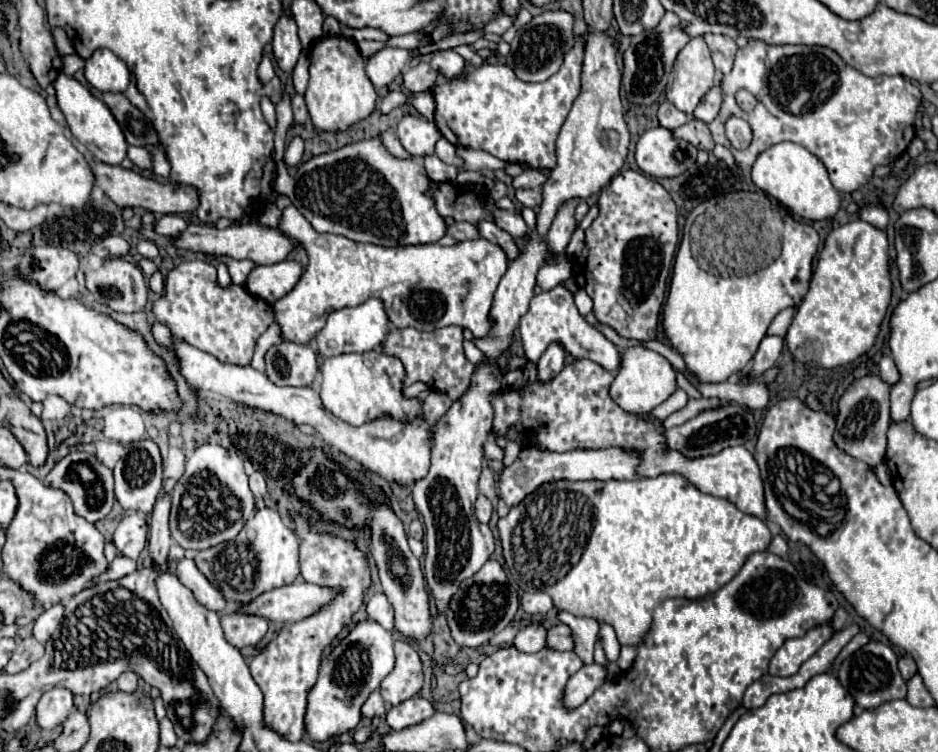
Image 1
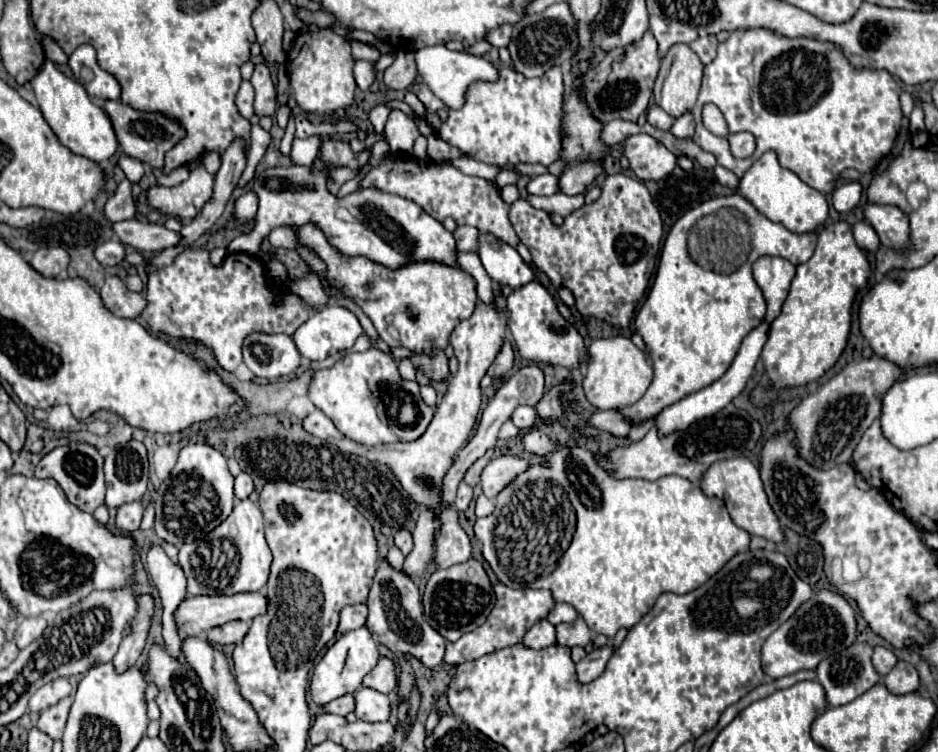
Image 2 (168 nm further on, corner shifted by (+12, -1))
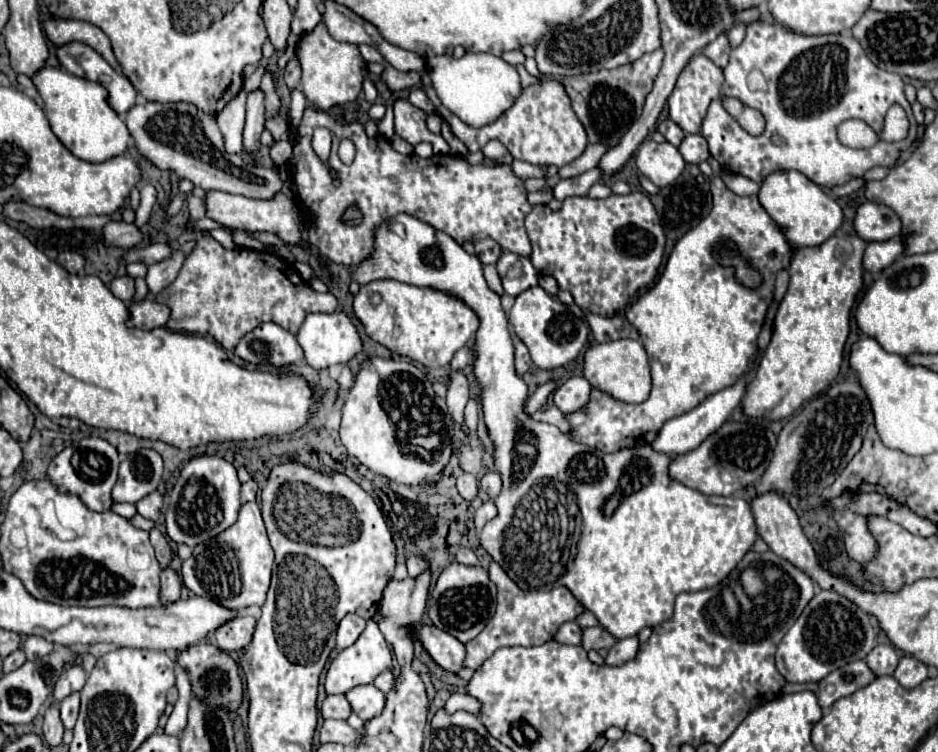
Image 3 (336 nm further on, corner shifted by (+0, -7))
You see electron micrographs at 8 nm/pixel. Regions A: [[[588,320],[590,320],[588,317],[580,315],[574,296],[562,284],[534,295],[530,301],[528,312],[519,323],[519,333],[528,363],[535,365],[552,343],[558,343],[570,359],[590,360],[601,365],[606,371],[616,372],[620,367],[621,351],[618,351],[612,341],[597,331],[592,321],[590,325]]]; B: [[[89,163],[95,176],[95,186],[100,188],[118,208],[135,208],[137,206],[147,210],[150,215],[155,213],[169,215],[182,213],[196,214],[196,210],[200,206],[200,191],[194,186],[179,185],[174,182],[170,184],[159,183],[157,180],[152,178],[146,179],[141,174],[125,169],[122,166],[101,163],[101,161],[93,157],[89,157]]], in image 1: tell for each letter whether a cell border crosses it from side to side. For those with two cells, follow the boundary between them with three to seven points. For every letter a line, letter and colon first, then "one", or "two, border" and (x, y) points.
A: one
B: one

